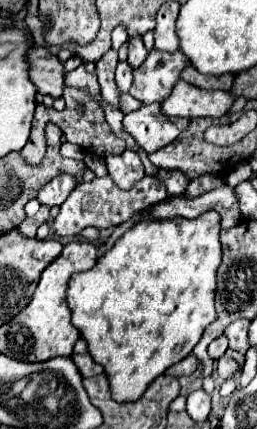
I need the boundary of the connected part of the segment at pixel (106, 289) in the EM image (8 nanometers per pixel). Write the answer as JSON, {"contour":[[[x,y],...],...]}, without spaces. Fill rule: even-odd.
{"contour":[[[203,212],[197,218],[177,216],[171,220],[141,220],[129,228],[91,270],[71,276],[67,304],[73,312],[73,324],[87,340],[95,362],[105,366],[117,402],[133,402],[139,398],[149,382],[161,376],[171,364],[191,354],[205,328],[217,318],[215,278],[223,258],[219,234],[221,216],[217,212]]]}

